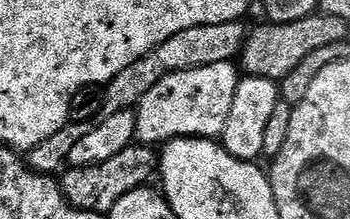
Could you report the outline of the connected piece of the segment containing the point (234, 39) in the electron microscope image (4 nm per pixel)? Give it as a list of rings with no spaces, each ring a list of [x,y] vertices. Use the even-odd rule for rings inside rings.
[[[227,21],[215,25],[195,25],[191,29],[183,29],[183,33],[175,33],[171,37],[167,37],[167,41],[163,41],[155,49],[151,49],[151,53],[139,57],[139,61],[127,65],[127,69],[123,69],[123,73],[119,73],[109,82],[103,91],[105,100],[95,117],[85,122],[65,124],[58,128],[55,134],[49,135],[47,141],[38,143],[35,149],[29,151],[27,153],[29,167],[41,174],[53,175],[60,172],[68,162],[71,148],[76,141],[82,137],[87,137],[87,133],[91,133],[107,117],[115,117],[115,113],[133,111],[142,97],[151,93],[151,89],[155,89],[155,85],[165,75],[179,73],[187,69],[199,69],[207,65],[233,63],[238,58],[241,44],[250,33],[250,28],[244,27],[245,25],[241,21]]]

